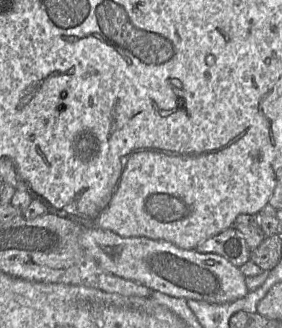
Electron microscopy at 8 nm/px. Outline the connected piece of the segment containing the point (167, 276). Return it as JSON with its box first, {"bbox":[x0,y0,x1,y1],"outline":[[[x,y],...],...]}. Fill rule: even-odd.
{"bbox":[79,227,249,304],"outline":[[[83,227],[79,243],[103,270],[172,297],[222,304],[240,299],[249,292],[245,275],[217,253],[182,249],[165,240],[122,237],[95,227]]]}

